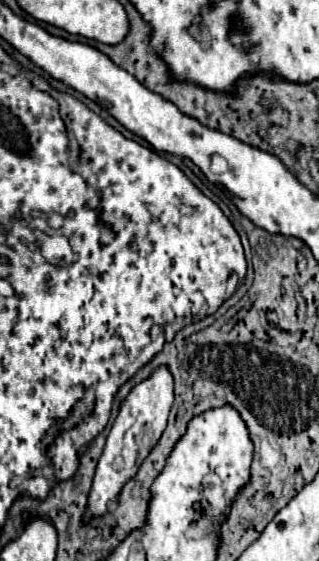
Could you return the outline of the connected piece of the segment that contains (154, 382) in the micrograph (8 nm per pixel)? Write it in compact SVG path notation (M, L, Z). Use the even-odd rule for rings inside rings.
M160 365L148 379L140 381L132 391L124 397L120 403L120 411L116 415L116 421L106 437L104 451L98 459L94 485L88 497L88 511L86 519L92 519L94 515L104 515L108 511L110 501L118 501L118 491L122 489L122 483L130 479L130 475L136 475L136 469L146 459L154 443L160 439L162 431L166 429L166 419L170 413L174 401L174 379L166 365Z

